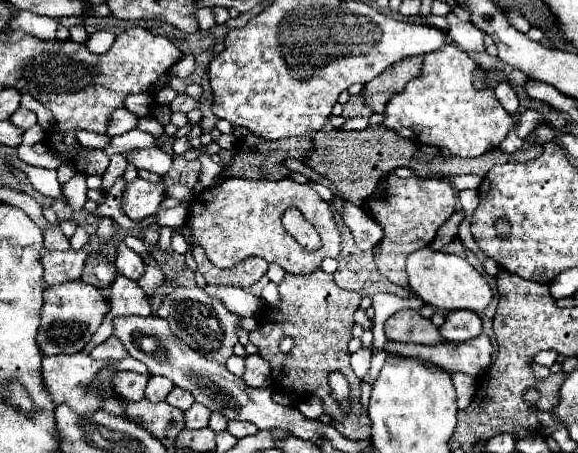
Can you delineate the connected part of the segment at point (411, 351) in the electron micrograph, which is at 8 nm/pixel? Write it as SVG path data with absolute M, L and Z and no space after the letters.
M486 334L478 336L476 340L468 340L460 344L436 344L436 346L402 344L402 342L394 342L386 338L384 350L388 350L390 354L394 352L394 354L404 354L404 356L420 356L450 372L464 372L472 378L488 370L492 362L492 352L494 352Z

